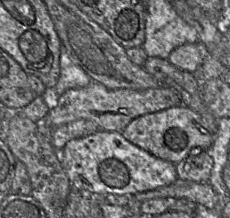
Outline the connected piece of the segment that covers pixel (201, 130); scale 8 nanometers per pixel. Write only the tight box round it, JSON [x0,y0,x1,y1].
[121,104,214,164]

